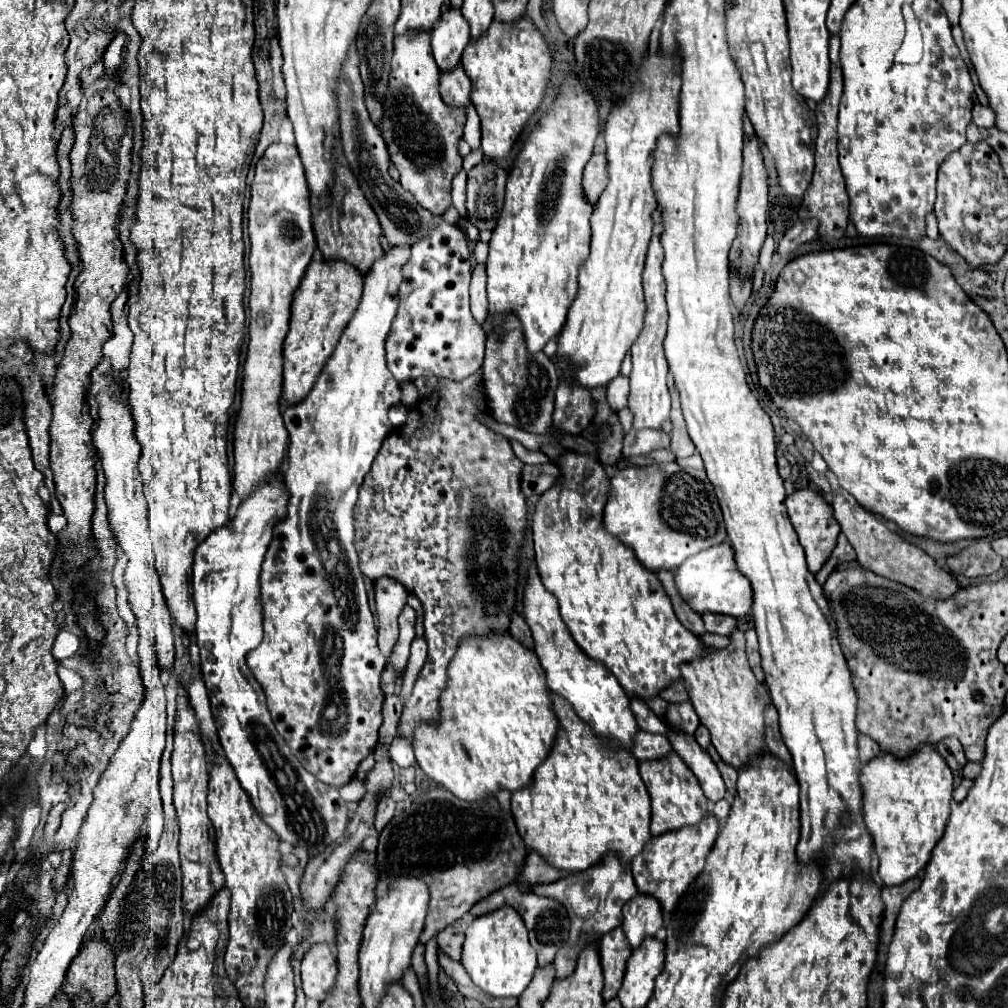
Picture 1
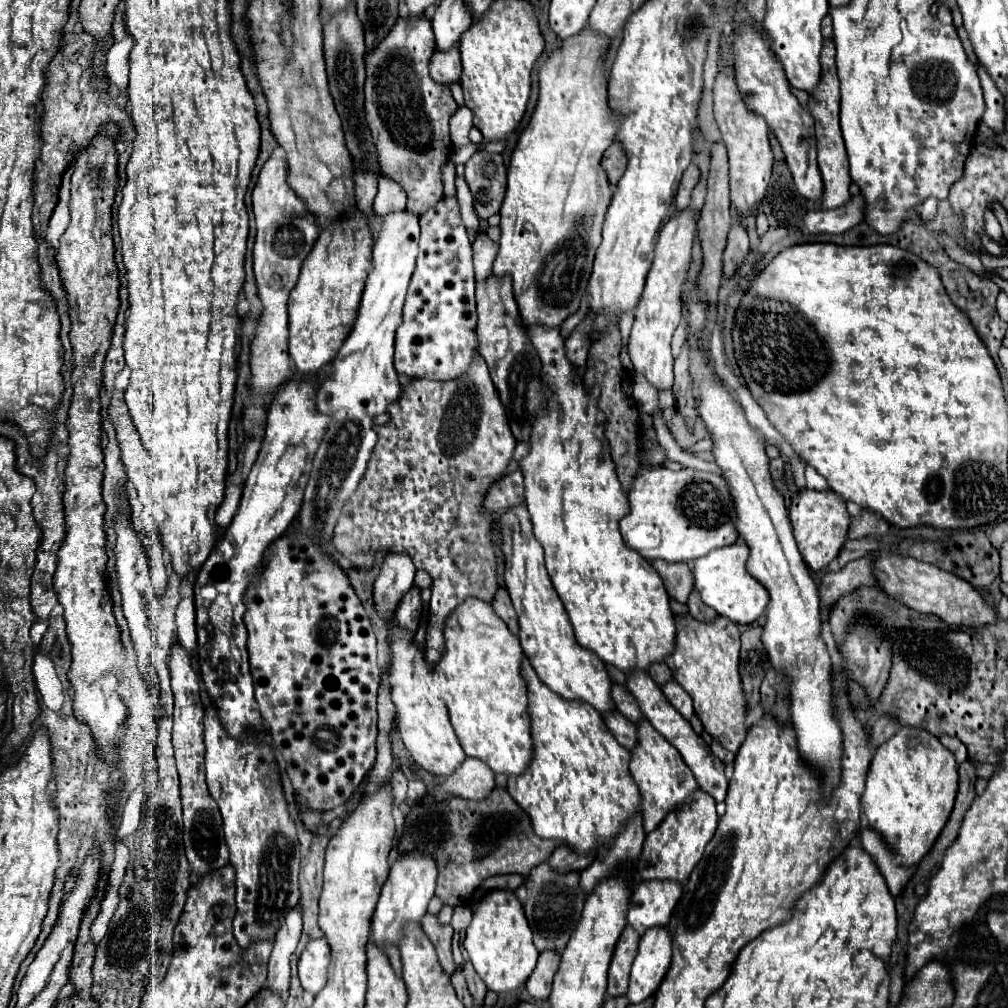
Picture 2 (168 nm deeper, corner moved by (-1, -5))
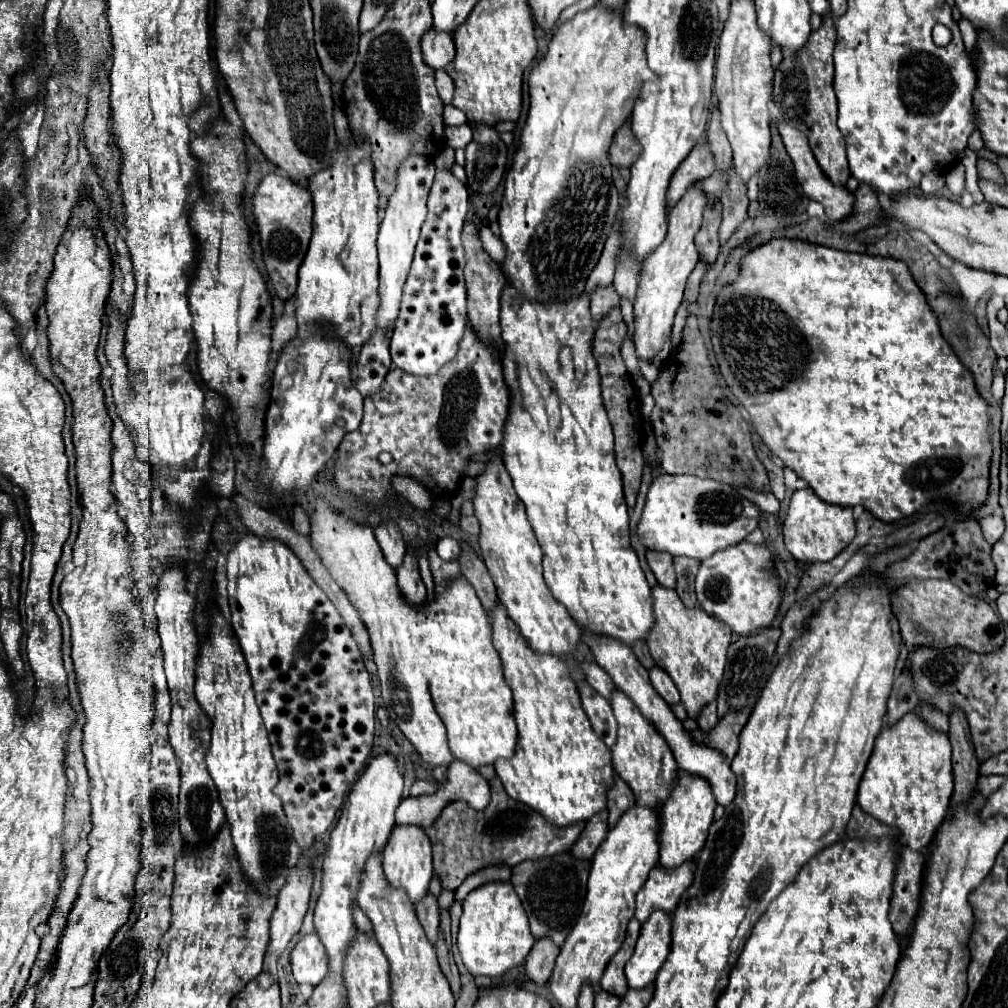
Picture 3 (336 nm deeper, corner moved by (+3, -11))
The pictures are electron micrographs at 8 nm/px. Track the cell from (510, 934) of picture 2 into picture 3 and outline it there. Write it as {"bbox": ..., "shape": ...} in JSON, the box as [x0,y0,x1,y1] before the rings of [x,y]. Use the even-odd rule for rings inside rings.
{"bbox":[458,882,534,976],"shape":[[[488,882],[474,888],[462,902],[464,910],[460,916],[458,950],[470,974],[502,976],[506,970],[524,962],[532,950],[534,936],[530,934],[528,918],[522,908],[512,882]]]}

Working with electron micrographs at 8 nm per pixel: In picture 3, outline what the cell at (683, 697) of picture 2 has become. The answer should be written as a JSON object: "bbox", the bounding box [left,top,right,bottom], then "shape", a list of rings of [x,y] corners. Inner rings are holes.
{"bbox":[648,666,680,704],"shape":[[[654,666],[654,670],[650,668],[648,674],[650,674],[650,682],[652,682],[654,690],[656,690],[668,704],[680,702],[680,694],[678,694],[678,690],[676,690],[672,678],[670,678],[660,666]]]}

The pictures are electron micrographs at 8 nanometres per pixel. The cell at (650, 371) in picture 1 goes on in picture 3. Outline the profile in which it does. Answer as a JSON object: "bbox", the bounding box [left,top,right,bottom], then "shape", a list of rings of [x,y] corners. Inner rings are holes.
{"bbox":[634,184,708,362],"shape":[[[692,184],[680,198],[680,202],[668,212],[668,230],[664,242],[642,262],[640,284],[634,298],[634,328],[636,328],[634,342],[636,342],[636,354],[648,362],[652,362],[656,354],[660,354],[666,334],[672,328],[674,314],[682,302],[686,280],[698,262],[694,236],[700,230],[706,200],[708,198],[702,192],[702,188]]]}

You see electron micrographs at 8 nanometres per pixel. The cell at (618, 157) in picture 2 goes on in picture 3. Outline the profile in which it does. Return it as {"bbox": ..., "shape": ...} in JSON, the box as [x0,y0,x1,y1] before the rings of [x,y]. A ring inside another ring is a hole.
{"bbox":[610,122,642,168],"shape":[[[626,122],[614,134],[614,142],[610,146],[610,162],[612,162],[612,166],[628,168],[628,166],[632,166],[632,162],[638,160],[640,154],[642,154],[642,146],[638,144],[634,132],[630,130],[630,122]]]}

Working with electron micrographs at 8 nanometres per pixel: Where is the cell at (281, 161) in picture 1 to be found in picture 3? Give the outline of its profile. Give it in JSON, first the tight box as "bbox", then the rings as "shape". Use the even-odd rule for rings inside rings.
{"bbox":[254,172,312,300],"shape":[[[274,172],[264,176],[254,196],[254,214],[260,230],[260,244],[264,264],[272,282],[274,292],[288,300],[296,292],[298,284],[298,268],[308,250],[308,242],[312,236],[312,198],[308,188],[300,186],[284,172]]]}

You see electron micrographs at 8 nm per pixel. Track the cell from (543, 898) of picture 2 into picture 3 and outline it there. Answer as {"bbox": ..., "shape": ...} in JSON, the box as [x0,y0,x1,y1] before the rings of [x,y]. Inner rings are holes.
{"bbox":[512,852,592,946],"shape":[[[572,852],[546,856],[540,860],[526,860],[520,862],[518,866],[512,866],[512,884],[526,908],[534,938],[548,936],[556,946],[562,946],[576,918],[580,916],[590,866],[592,866],[590,860],[576,858]]]}

